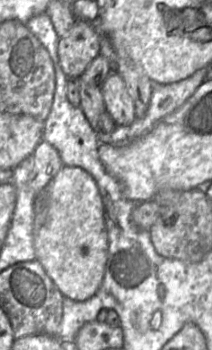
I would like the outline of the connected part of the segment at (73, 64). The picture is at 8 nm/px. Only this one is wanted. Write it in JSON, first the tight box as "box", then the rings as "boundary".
{"box":[59,19,101,79],"boundary":[[[76,19],[70,30],[59,39],[59,64],[68,79],[77,79],[86,70],[88,65],[100,54],[101,33],[91,22]]]}

